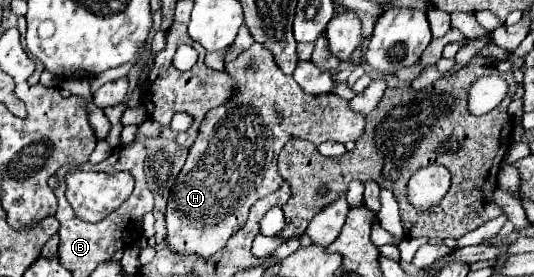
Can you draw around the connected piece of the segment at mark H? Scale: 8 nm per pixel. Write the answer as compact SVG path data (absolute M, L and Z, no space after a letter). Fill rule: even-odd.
M254 44L244 54L240 54L240 58L236 58L236 62L226 64L226 72L232 74L232 78L238 82L240 90L236 96L232 96L232 102L224 104L222 108L218 106L216 110L210 110L206 114L204 122L200 124L198 138L196 138L194 146L190 148L188 160L186 160L184 168L180 170L180 174L172 186L172 192L168 196L166 242L168 242L168 248L180 256L194 254L194 256L210 258L212 254L222 250L226 246L228 238L246 224L250 206L256 200L276 192L282 186L284 180L278 174L276 160L288 140L304 138L304 140L312 142L314 146L320 146L326 140L344 144L348 140L356 140L364 130L364 116L358 112L352 112L348 108L346 100L342 100L340 96L334 96L334 94L320 94L320 96L306 94L292 76L285 75L276 66L272 53L261 44ZM224 146L226 146L226 150L232 150L234 166L220 166L220 150L224 150Z

